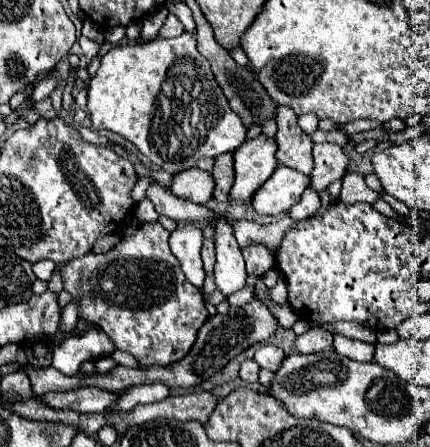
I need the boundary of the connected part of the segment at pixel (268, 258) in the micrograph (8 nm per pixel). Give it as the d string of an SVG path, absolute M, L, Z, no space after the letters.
M251 244L251 248L243 248L241 254L245 258L245 266L247 266L249 274L261 276L265 270L275 266L275 258L273 258L271 250L263 248L261 244Z

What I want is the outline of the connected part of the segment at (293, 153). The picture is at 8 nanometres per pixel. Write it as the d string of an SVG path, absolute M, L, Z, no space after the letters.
M277 106L277 160L289 168L295 168L303 174L311 174L313 170L313 156L311 156L311 148L313 142L311 138L299 128L297 124L297 116L295 112L291 112L291 108L283 108Z

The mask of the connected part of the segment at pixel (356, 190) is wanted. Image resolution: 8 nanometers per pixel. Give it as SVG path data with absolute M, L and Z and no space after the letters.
M347 170L345 178L343 178L343 190L339 200L345 204L355 204L355 202L377 202L380 199L379 192L373 192L367 184L365 178L359 172Z

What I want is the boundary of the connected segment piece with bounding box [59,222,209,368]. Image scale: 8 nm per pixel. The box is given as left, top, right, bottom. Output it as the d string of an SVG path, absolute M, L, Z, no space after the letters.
M159 222L141 224L135 234L123 238L109 252L95 254L91 250L81 258L69 260L59 268L59 272L63 278L63 288L71 294L73 302L79 304L79 318L103 330L117 350L129 352L143 368L153 364L171 366L187 356L199 328L209 318L201 290L187 282L179 260L169 250L169 230L165 230Z

